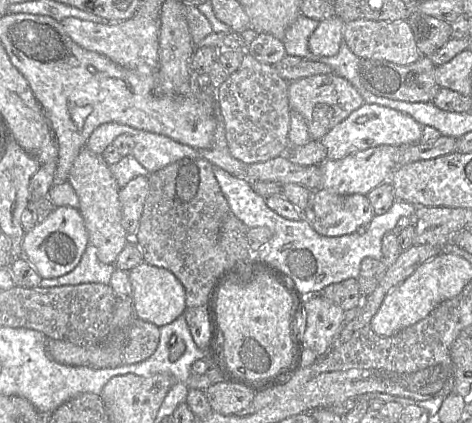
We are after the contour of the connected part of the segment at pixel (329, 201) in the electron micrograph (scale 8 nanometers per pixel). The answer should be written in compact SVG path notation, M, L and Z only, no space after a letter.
M326 189L312 192L303 218L320 235L337 237L368 225L375 213L366 195L341 195Z

